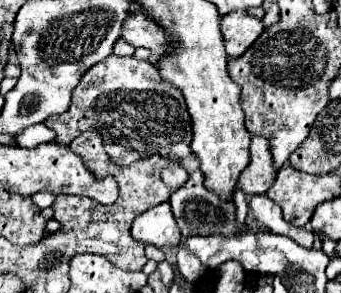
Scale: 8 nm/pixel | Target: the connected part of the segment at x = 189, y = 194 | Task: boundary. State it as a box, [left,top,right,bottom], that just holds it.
[170,171,250,237]

